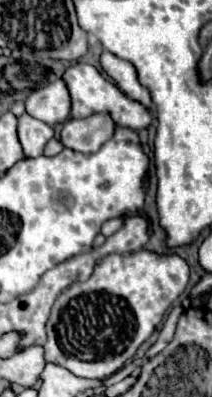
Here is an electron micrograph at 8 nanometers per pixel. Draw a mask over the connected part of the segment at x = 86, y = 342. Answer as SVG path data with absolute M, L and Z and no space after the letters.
M139 250L139 252L133 252L133 254L109 254L105 256L93 270L93 274L89 276L89 280L85 282L75 282L71 284L69 288L65 288L65 292L61 292L61 296L57 296L53 308L51 308L51 314L49 314L49 320L47 320L47 350L45 350L45 360L47 362L55 362L63 368L67 368L69 372L73 372L75 376L79 378L99 378L99 380L105 380L109 376L113 376L117 370L121 370L125 366L127 360L133 360L135 356L135 350L155 332L157 324L163 320L167 308L185 292L185 286L189 282L189 266L187 262L175 254L175 252L167 252L167 254L159 254L159 252L151 252L151 250Z

